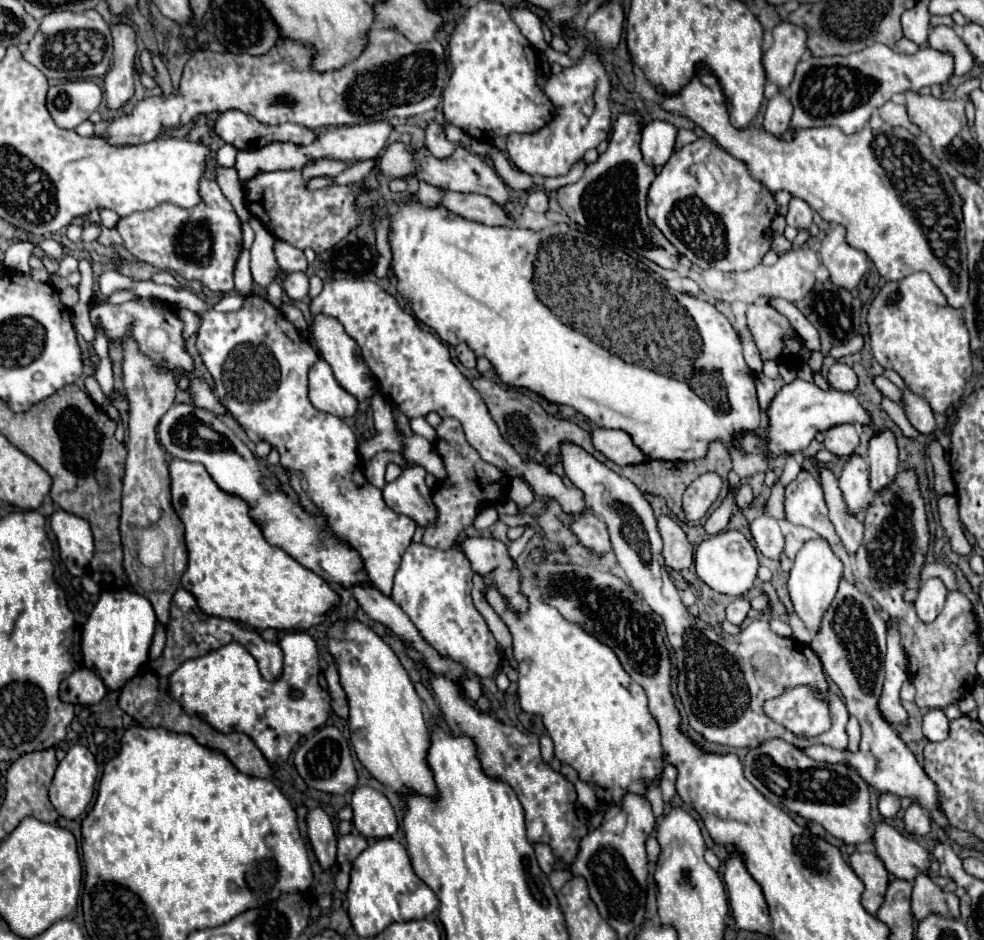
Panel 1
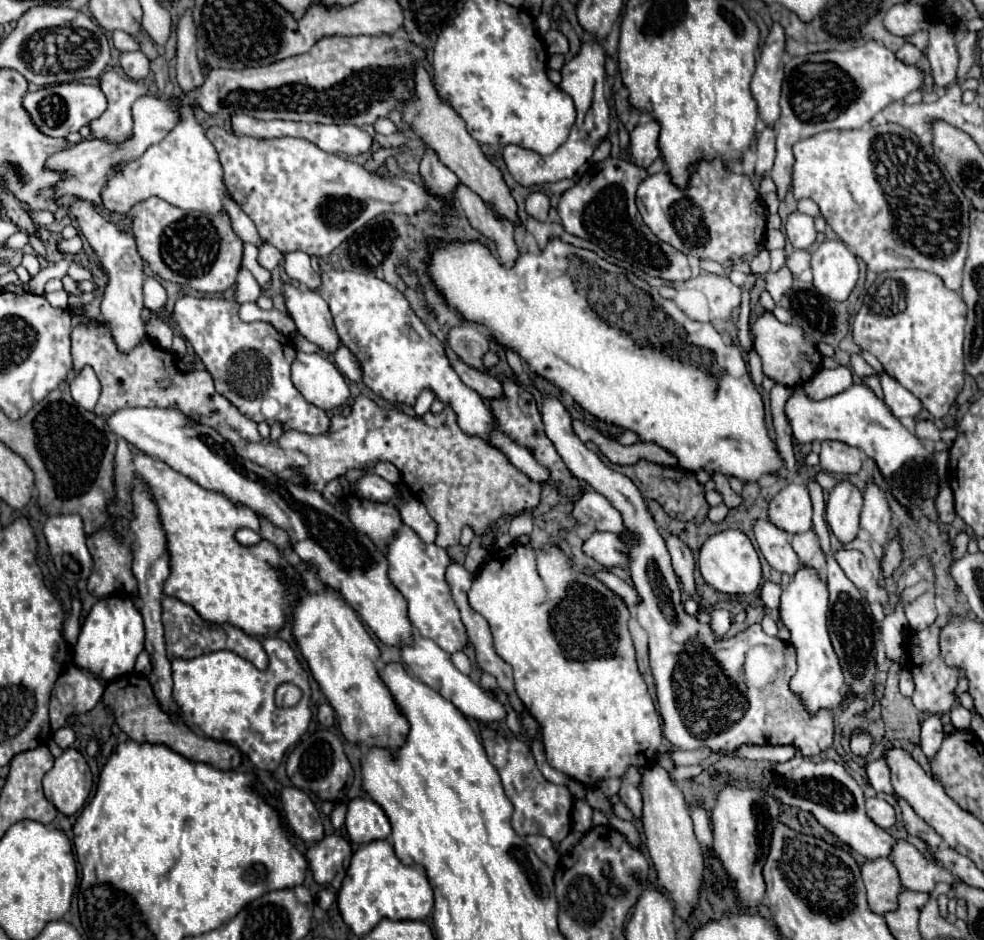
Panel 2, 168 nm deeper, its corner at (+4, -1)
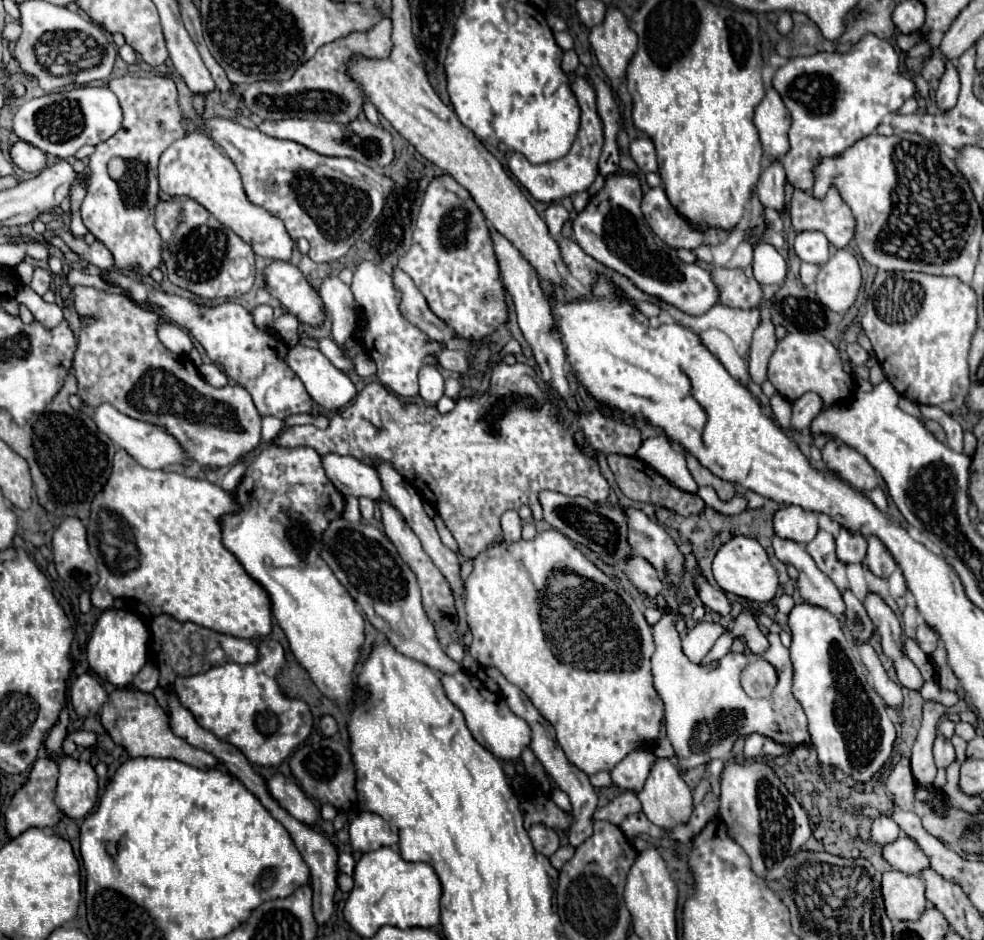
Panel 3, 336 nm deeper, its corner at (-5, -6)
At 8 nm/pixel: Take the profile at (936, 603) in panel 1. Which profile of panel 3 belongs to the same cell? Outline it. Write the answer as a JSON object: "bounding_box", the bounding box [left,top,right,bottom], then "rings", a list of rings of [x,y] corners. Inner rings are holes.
{"bounding_box":[916,622,938,656],"rings":[[[922,622],[918,626],[918,632],[916,632],[916,642],[930,656],[936,650],[936,646],[938,646],[938,634],[926,622]]]}

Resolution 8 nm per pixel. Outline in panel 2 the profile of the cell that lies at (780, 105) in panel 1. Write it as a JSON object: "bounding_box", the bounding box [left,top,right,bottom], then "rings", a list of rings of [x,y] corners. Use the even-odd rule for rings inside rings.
{"bounding_box":[757,127,775,173],"rings":[[[765,127],[757,137],[757,173],[769,173],[775,159],[775,131],[773,127]]]}

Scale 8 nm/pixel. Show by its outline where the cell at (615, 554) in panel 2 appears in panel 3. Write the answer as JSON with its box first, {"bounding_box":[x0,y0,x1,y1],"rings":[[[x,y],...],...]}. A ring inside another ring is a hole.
{"bounding_box":[626,556,662,598],"rings":[[[640,556],[630,558],[630,562],[626,564],[626,574],[630,578],[630,582],[644,594],[648,594],[650,598],[662,594],[662,580],[658,576],[658,572],[654,570],[654,566],[650,566],[650,562],[646,562]]]}

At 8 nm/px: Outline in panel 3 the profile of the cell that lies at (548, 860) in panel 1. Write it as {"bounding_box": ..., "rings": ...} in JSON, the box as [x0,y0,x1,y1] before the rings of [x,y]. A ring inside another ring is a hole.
{"bounding_box":[528,824,560,856],"rings":[[[534,824],[528,830],[528,834],[530,834],[530,840],[534,844],[534,850],[544,854],[544,856],[552,856],[558,850],[558,846],[560,846],[558,834],[552,828],[544,826],[544,824]]]}

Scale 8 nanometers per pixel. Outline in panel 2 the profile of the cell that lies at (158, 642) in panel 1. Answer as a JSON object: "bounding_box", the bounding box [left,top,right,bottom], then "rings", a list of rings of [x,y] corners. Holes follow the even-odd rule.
{"bounding_box":[135,651,151,675],"rings":[[[143,651],[139,657],[137,657],[137,663],[135,663],[135,671],[139,671],[141,675],[149,675],[151,673],[151,657],[147,651]]]}

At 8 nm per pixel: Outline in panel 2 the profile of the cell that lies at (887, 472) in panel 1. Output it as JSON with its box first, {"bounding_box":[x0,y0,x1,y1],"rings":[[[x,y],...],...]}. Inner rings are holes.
{"bounding_box":[861,481,893,545],"rings":[[[869,481],[863,493],[861,527],[871,535],[873,541],[883,545],[891,529],[891,519],[893,519],[893,511],[887,503],[885,491],[875,481]]]}

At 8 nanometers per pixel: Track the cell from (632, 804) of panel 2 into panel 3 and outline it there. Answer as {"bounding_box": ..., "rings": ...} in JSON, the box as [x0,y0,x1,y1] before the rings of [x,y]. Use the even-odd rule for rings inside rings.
{"bounding_box":[612,750,654,792],"rings":[[[632,750],[622,762],[618,762],[614,766],[612,774],[612,782],[620,788],[628,788],[632,792],[642,790],[648,774],[650,774],[650,766],[654,762],[654,754],[652,752],[644,752],[644,750]]]}

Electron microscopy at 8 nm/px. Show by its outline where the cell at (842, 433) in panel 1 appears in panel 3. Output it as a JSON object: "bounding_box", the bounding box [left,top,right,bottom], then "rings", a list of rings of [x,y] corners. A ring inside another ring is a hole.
{"bounding_box":[822,440,878,492],"rings":[[[840,440],[826,442],[826,446],[822,448],[822,460],[828,470],[832,470],[858,490],[870,492],[878,486],[876,470],[868,464],[868,460],[858,450],[846,446]]]}

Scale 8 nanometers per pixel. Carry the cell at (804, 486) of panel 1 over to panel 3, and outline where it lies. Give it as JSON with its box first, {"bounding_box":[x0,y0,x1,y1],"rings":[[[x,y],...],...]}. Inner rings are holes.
{"bounding_box":[774,506,818,544],"rings":[[[782,506],[774,514],[774,532],[780,538],[808,544],[818,532],[818,514],[800,506]]]}

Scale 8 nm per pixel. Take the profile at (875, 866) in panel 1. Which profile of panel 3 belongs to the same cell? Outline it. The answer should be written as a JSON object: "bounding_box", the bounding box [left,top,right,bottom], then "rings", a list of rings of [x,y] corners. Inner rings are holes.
{"bounding_box":[882,870,926,922],"rings":[[[898,870],[882,874],[882,898],[886,914],[892,922],[918,920],[926,910],[924,880],[920,876],[906,876]]]}

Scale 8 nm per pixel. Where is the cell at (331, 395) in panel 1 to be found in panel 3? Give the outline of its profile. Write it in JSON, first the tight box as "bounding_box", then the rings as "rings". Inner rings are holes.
{"bounding_box":[286,344,356,410],"rings":[[[302,344],[290,346],[288,354],[286,354],[286,364],[296,372],[296,376],[302,380],[302,384],[306,386],[306,392],[310,394],[310,398],[326,408],[326,410],[340,410],[342,406],[346,406],[354,396],[356,396],[356,388],[352,384],[352,380],[342,374],[320,350],[316,348],[306,348]]]}

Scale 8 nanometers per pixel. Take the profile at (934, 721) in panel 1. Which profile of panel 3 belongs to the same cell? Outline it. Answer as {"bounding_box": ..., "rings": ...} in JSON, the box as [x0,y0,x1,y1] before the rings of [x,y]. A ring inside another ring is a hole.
{"bounding_box":[934,734,954,768],"rings":[[[940,734],[934,742],[934,760],[938,768],[946,768],[954,762],[954,746],[948,740],[944,740]]]}

